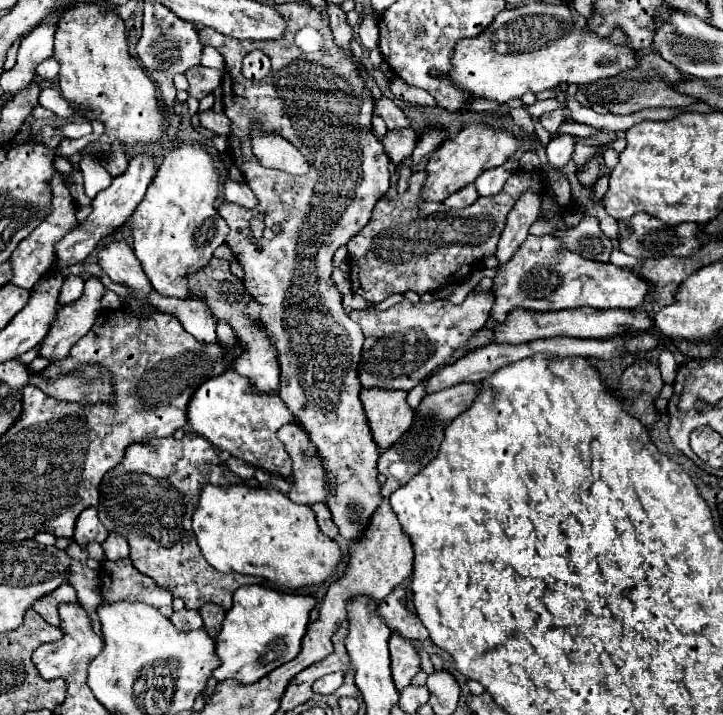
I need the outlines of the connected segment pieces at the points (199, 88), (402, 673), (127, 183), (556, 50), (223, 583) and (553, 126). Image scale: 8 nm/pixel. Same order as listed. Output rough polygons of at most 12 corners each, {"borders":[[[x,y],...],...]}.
{"borders":[[[202,65],[188,68],[188,94],[202,100],[222,84],[223,73]],[[390,636],[394,684],[404,690],[420,672],[410,640]],[[140,152],[56,244],[58,270],[86,260],[126,222],[156,176]],[[566,4],[500,12],[458,40],[448,78],[506,104],[634,68],[618,32]],[[202,436],[126,448],[98,516],[142,574],[198,610],[264,578],[222,574],[192,530],[240,484]],[[566,110],[554,112],[540,116],[544,126],[552,136],[558,126],[566,120]]]}

